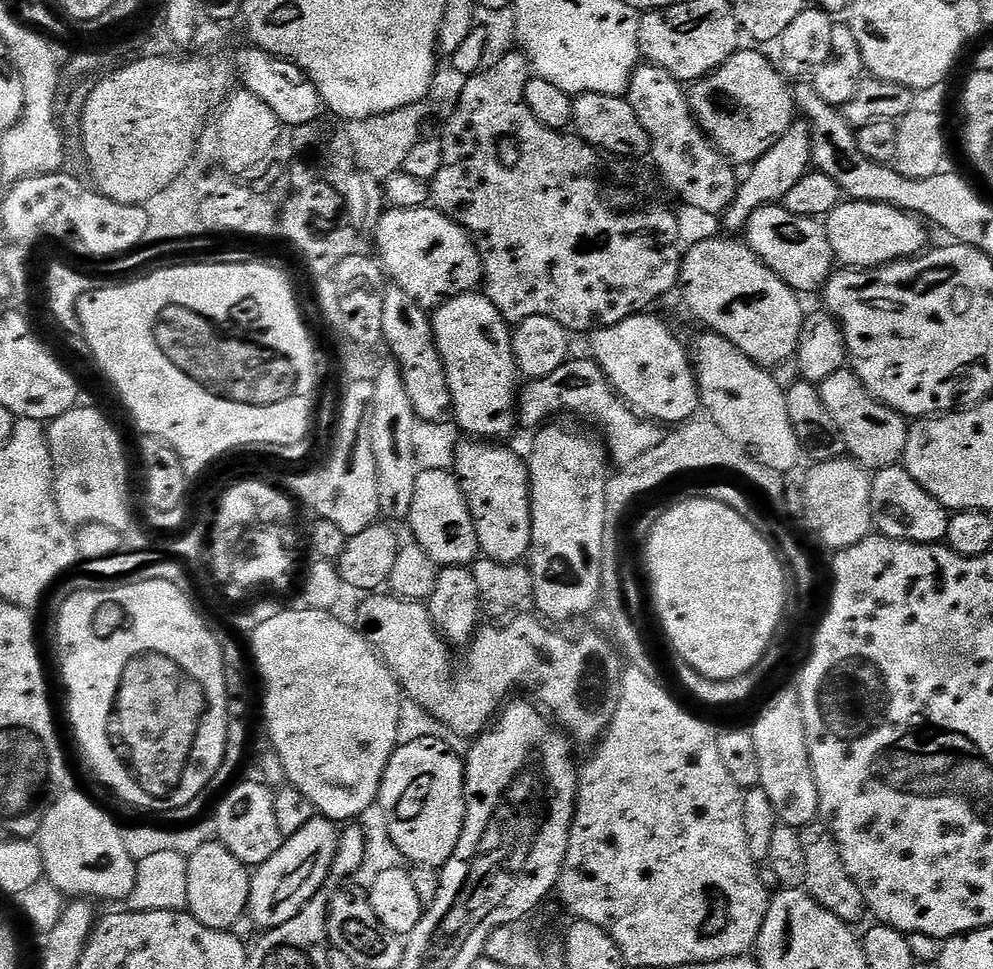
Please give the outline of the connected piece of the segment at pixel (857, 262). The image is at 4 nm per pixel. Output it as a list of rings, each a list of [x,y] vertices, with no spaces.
[[[848,200],[837,204],[826,217],[828,241],[832,255],[845,269],[881,268],[896,260],[919,256],[929,247],[929,229],[913,213],[904,212],[889,204],[875,204],[865,200]]]

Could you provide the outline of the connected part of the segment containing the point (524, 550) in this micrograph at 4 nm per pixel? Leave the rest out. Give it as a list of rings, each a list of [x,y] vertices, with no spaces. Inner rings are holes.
[[[465,441],[456,446],[454,475],[464,491],[481,553],[499,564],[519,564],[532,550],[532,503],[525,457],[503,448],[500,442]]]

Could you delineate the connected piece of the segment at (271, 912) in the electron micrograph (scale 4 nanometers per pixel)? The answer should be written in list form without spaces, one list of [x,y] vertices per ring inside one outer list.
[[[327,818],[306,822],[298,834],[287,837],[279,850],[251,873],[247,915],[250,920],[252,916],[260,930],[290,922],[290,918],[297,916],[322,891],[324,883],[330,880],[332,864],[340,849],[340,833],[341,829]]]

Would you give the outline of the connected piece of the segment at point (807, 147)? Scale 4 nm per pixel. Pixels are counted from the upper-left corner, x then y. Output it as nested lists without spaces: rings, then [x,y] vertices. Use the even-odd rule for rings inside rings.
[[[794,122],[788,127],[786,134],[778,137],[774,146],[770,146],[770,150],[762,154],[762,158],[758,158],[750,165],[747,169],[748,177],[745,180],[743,177],[739,181],[734,202],[722,216],[722,221],[724,220],[725,226],[729,228],[727,231],[736,234],[739,228],[740,231],[747,229],[748,219],[750,214],[754,214],[754,210],[767,204],[783,202],[786,194],[790,194],[790,190],[798,186],[798,182],[803,176],[808,175],[812,167],[812,130],[807,123]]]

